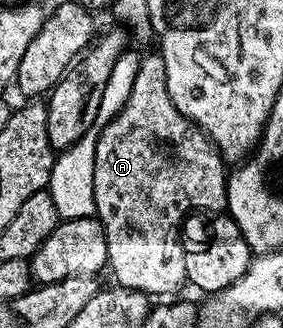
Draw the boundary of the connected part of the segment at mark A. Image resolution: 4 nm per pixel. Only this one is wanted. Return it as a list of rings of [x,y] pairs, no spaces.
[[[159,53],[145,54],[141,58],[124,108],[99,128],[92,180],[95,218],[104,226],[108,250],[106,267],[109,272],[112,270],[116,278],[113,280],[119,286],[143,291],[149,297],[175,296],[172,294],[186,283],[186,247],[180,244],[180,222],[184,214],[195,207],[205,207],[211,213],[223,212],[228,201],[228,181],[226,164],[215,145],[200,127],[178,113],[174,101],[170,101],[166,89],[166,65]]]

